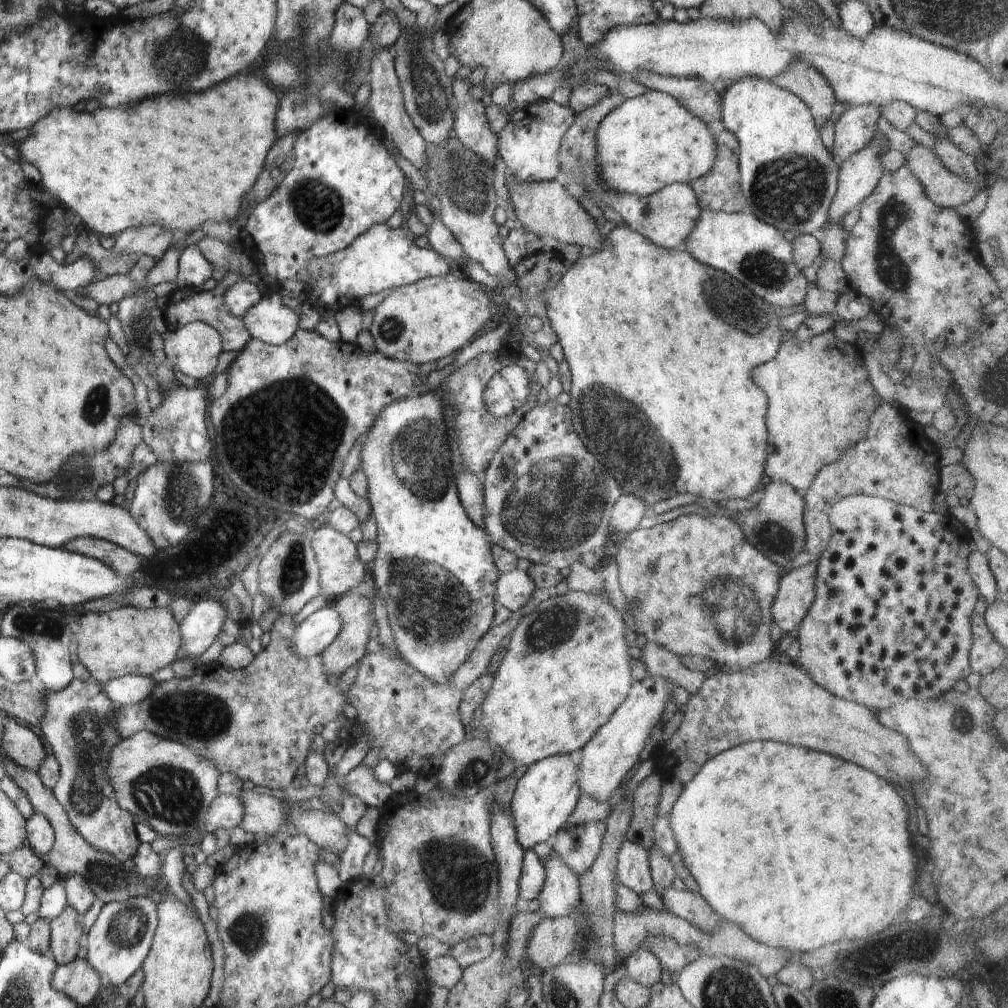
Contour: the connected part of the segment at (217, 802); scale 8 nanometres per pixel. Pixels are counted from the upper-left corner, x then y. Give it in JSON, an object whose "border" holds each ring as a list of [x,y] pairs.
{"border":[[[218,795],[212,804],[208,806],[208,812],[204,817],[204,831],[214,832],[214,830],[234,829],[244,818],[244,802],[240,800],[240,795]]]}

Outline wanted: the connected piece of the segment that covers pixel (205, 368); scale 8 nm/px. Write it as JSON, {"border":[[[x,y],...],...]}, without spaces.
{"border":[[[192,321],[179,329],[167,330],[160,334],[164,342],[164,352],[173,370],[195,378],[197,381],[208,379],[218,366],[218,356],[222,351],[222,338],[217,330],[205,322]]]}

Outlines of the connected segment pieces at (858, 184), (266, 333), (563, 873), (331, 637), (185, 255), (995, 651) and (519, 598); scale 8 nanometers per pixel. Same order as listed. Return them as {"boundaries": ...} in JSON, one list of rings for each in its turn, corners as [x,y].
{"boundaries":[[[[877,131],[871,142],[868,142],[866,148],[852,154],[850,158],[847,158],[839,165],[839,171],[837,174],[837,189],[832,202],[830,203],[828,223],[830,222],[842,222],[842,219],[848,212],[852,212],[853,208],[856,208],[858,204],[861,204],[864,198],[868,198],[869,194],[878,186],[882,174],[884,174],[884,168],[882,164],[882,156],[884,156],[885,143],[888,140],[882,132]]],[[[282,295],[263,296],[244,316],[244,328],[251,338],[258,338],[274,346],[288,342],[298,327],[298,310],[288,308],[281,301]]],[[[555,851],[543,865],[546,882],[537,898],[539,911],[547,918],[572,916],[581,900],[579,877]]],[[[333,603],[310,614],[297,624],[296,634],[292,636],[292,649],[298,656],[321,655],[340,634],[342,620]]],[[[189,245],[182,249],[182,254],[178,261],[177,284],[178,287],[199,286],[210,280],[214,274],[215,266],[212,266],[204,258],[197,245]]],[[[979,596],[971,614],[971,632],[973,643],[969,650],[971,672],[986,676],[994,670],[1004,667],[1006,649],[992,636],[985,621],[987,602]]],[[[516,568],[512,572],[500,574],[496,580],[494,600],[511,612],[516,612],[530,600],[530,596],[536,589],[532,578],[526,574],[526,571]]]]}

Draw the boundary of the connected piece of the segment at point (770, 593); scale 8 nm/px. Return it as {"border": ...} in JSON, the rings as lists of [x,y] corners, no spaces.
{"border":[[[698,514],[682,515],[675,520],[659,523],[650,528],[638,528],[635,531],[627,533],[625,539],[615,546],[612,550],[611,557],[618,564],[619,583],[624,596],[636,602],[634,609],[634,620],[636,620],[636,633],[641,639],[647,639],[670,652],[674,652],[676,656],[691,654],[692,656],[706,656],[714,661],[716,668],[726,667],[730,670],[744,670],[750,668],[752,664],[760,664],[773,659],[775,650],[774,642],[770,639],[770,626],[772,626],[773,618],[771,615],[771,606],[776,596],[779,580],[783,570],[777,564],[774,564],[767,556],[764,556],[755,546],[752,546],[746,540],[742,528],[736,524],[731,516],[713,514],[704,518]]]}

